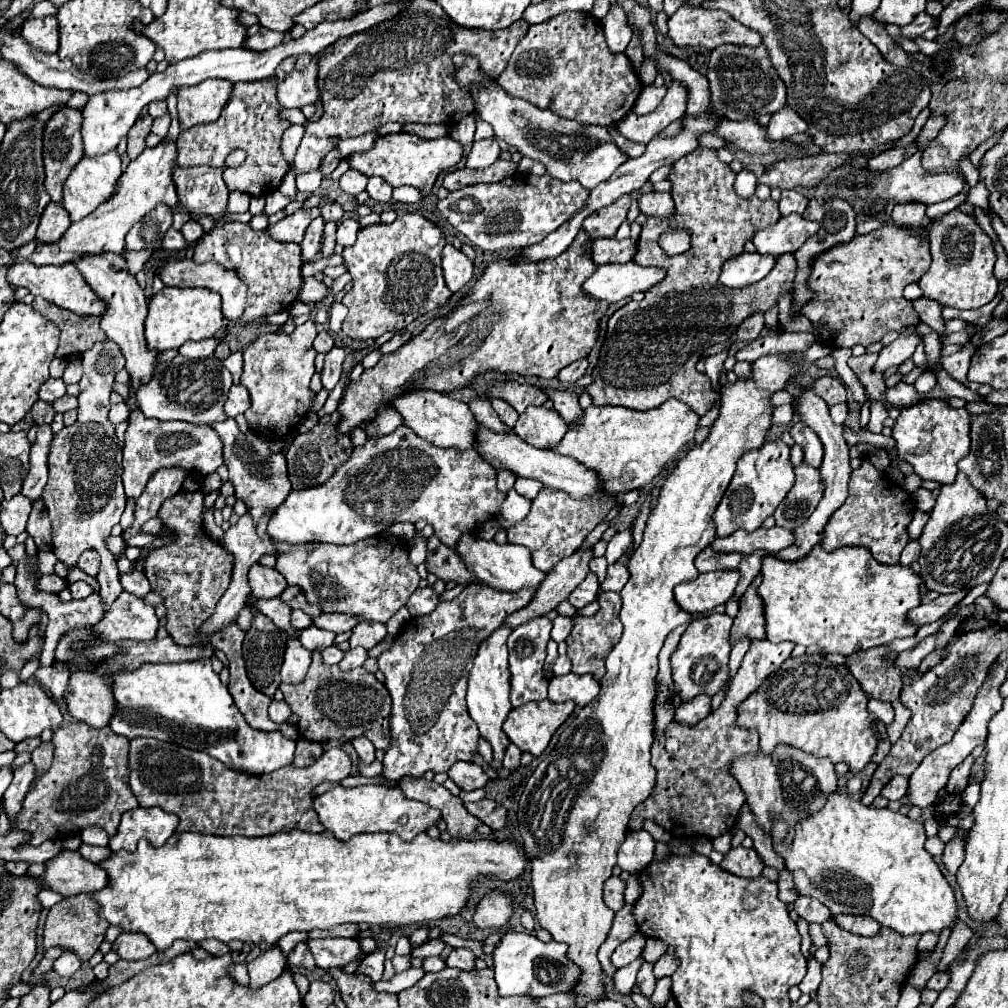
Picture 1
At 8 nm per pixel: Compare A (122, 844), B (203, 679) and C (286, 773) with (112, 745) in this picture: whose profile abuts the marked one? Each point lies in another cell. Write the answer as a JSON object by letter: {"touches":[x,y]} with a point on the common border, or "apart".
{"A":{"touches":[121,817]},"B":{"touches":[117,733]},"C":{"touches":[129,775]}}

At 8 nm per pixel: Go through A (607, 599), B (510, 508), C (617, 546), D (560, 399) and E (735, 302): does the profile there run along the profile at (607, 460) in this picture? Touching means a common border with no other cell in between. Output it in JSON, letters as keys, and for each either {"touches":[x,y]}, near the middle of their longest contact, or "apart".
{"A":"apart","B":"apart","C":"apart","D":{"touches":[577,419]},"E":{"touches":[681,402]}}

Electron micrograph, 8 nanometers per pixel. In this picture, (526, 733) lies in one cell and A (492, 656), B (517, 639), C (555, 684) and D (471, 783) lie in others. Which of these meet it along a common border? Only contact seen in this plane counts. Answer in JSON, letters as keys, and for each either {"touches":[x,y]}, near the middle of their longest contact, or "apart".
{"A":{"touches":[503,729]},"B":{"touches":[529,701]},"C":{"touches":[562,702]},"D":"apart"}

